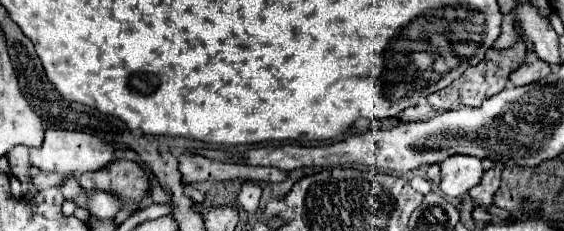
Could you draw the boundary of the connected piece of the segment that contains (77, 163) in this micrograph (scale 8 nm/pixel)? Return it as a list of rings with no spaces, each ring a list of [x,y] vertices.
[[[48,130],[44,136],[44,144],[40,148],[30,150],[30,164],[40,168],[42,172],[58,172],[58,174],[84,174],[106,168],[106,164],[114,162],[116,146],[104,142],[98,136],[70,130]]]

